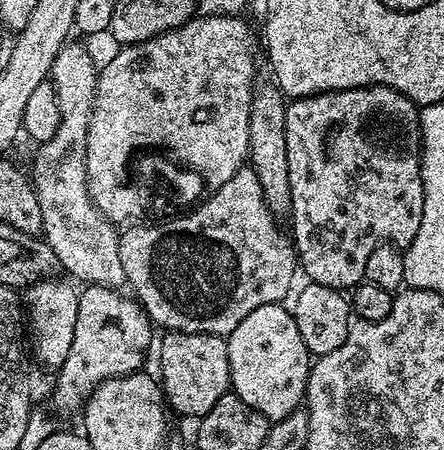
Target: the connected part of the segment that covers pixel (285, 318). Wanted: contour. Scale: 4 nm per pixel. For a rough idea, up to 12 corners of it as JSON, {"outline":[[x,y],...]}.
{"outline":[[294,314],[226,336],[230,390],[269,421],[300,410],[313,362]]}

